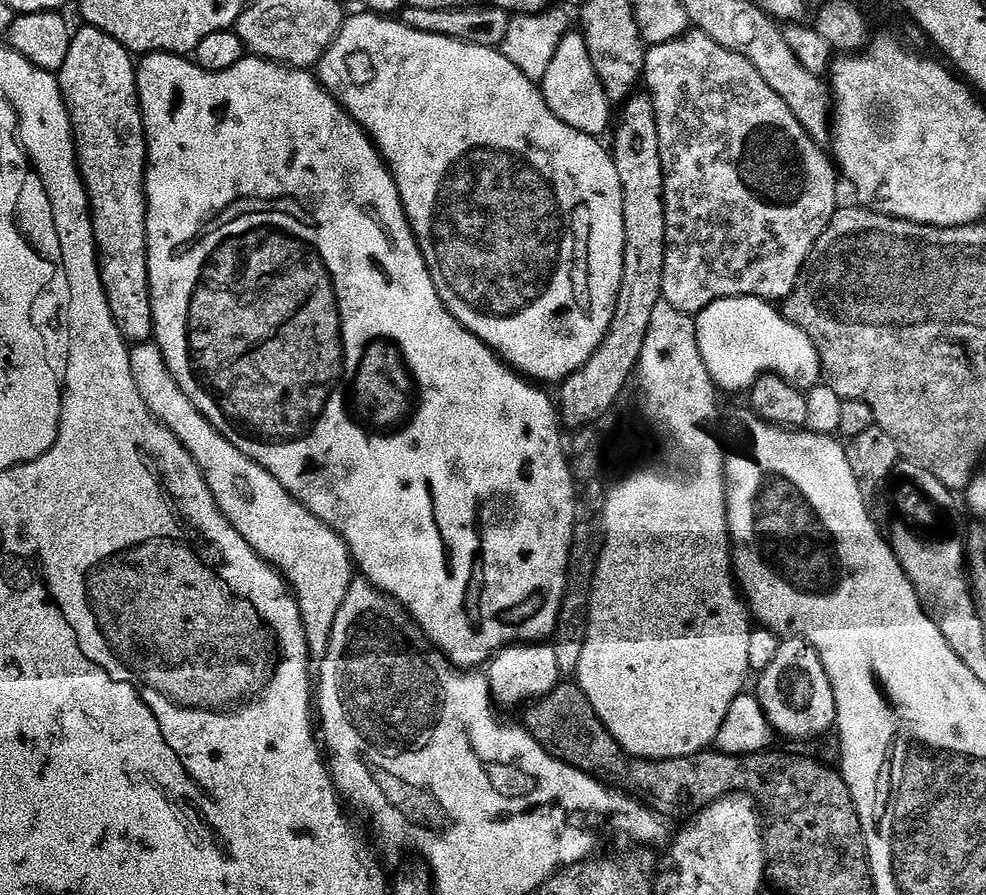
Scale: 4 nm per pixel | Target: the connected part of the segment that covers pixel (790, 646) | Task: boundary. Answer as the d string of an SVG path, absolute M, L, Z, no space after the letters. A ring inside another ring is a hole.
M788 638L783 641L774 662L759 673L754 695L760 701L773 733L789 736L792 740L812 740L823 732L832 732L836 722L836 699L830 678L822 666L822 658L805 640Z

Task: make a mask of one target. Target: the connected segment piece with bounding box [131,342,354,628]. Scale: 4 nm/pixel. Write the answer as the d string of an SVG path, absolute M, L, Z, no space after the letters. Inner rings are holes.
M140 342L131 349L131 353L132 373L136 376L136 384L140 387L148 407L153 413L158 414L160 423L168 427L184 443L184 448L196 459L196 463L205 472L223 468L226 472L236 471L239 476L256 476L256 482L262 482L262 490L268 490L268 502L270 506L272 504L278 506L278 516L273 519L269 516L252 516L251 519L247 519L248 536L244 540L252 540L252 544L259 545L259 548L269 556L275 557L277 562L279 560L290 562L290 574L294 576L294 582L298 582L300 586L296 592L302 592L300 614L306 614L304 624L310 624L310 628L328 628L330 624L334 624L334 618L338 618L338 610L354 579L354 561L349 556L346 545L341 546L336 537L329 535L320 524L316 523L316 520L309 519L308 515L292 504L292 501L284 496L284 492L281 492L276 483L264 475L264 472L252 467L243 456L238 456L225 436L210 431L206 417L188 403L186 394L172 379L159 344ZM172 400L184 408L168 408Z

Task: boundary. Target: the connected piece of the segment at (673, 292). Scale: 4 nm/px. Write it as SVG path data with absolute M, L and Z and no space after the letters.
M699 30L689 31L687 34L679 36L676 40L671 40L665 44L653 44L645 51L644 54L644 74L643 83L648 83L646 88L647 95L652 97L654 102L654 110L656 111L656 121L658 122L658 142L660 143L660 153L662 154L662 170L664 171L664 205L666 206L666 254L664 255L664 277L662 278L662 297L663 303L674 306L674 310L686 312L689 314L699 314L703 308L710 306L714 302L718 302L722 298L734 298L735 296L758 296L761 300L769 302L780 302L785 299L793 291L794 285L801 279L802 273L805 271L806 265L809 263L813 248L816 247L816 240L823 234L824 229L833 214L838 210L836 204L836 176L838 180L838 172L834 167L833 161L830 159L829 153L824 152L819 143L808 135L808 131L798 122L798 118L794 118L794 114L790 110L790 106L786 106L786 102L778 95L774 94L774 90L770 88L766 82L766 78L762 78L762 74L758 74L758 70L746 58L742 58L742 54L726 50L722 46L718 46L718 42L706 35L705 32Z

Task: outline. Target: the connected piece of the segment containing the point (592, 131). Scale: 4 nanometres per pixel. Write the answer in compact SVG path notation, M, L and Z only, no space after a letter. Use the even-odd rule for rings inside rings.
M569 31L560 39L558 50L550 62L542 81L542 91L546 106L566 126L587 136L603 137L603 132L614 120L614 104L608 99L606 90L590 62L588 47L579 31ZM613 108L613 112L612 112Z

